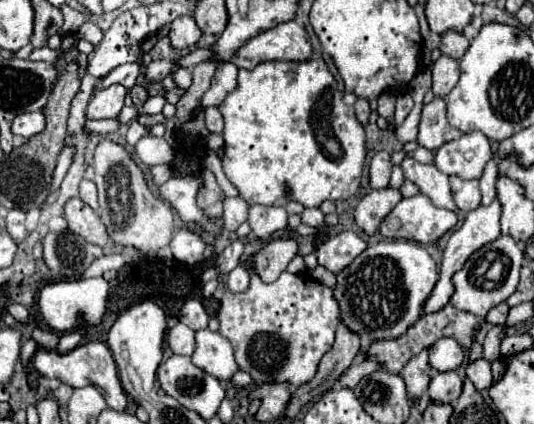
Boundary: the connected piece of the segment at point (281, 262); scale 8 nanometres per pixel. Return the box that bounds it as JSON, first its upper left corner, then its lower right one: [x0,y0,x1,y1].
[253,238,297,282]

